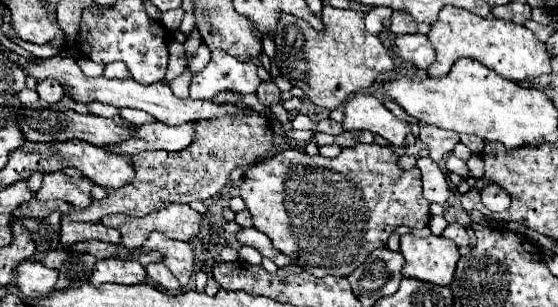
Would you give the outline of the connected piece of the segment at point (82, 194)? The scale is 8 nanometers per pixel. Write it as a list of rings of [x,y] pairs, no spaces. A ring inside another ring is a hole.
[[[53,172],[53,174],[45,174],[43,176],[43,184],[41,188],[35,192],[35,200],[65,200],[69,202],[73,208],[83,210],[89,206],[91,202],[91,186],[93,182],[89,182],[87,178],[69,178],[63,172]]]

